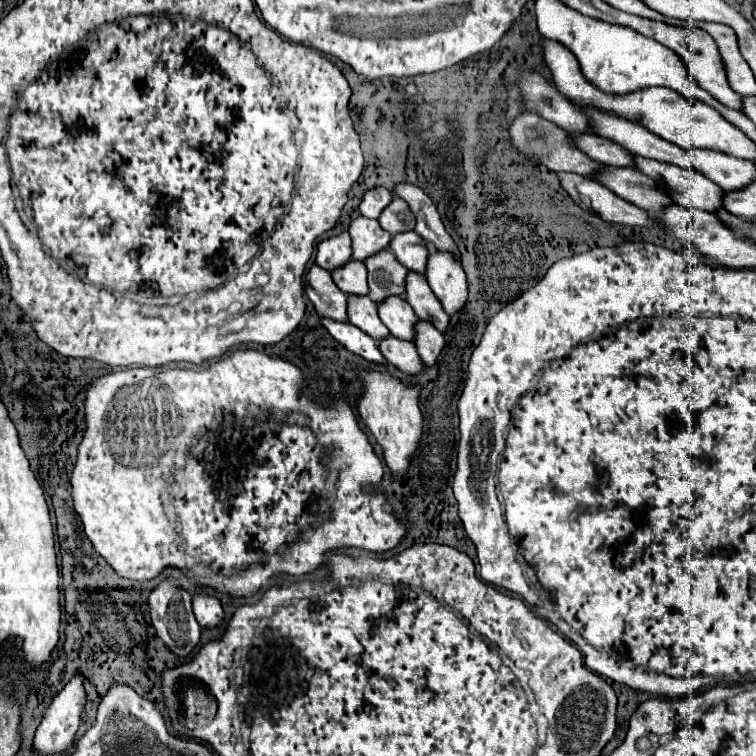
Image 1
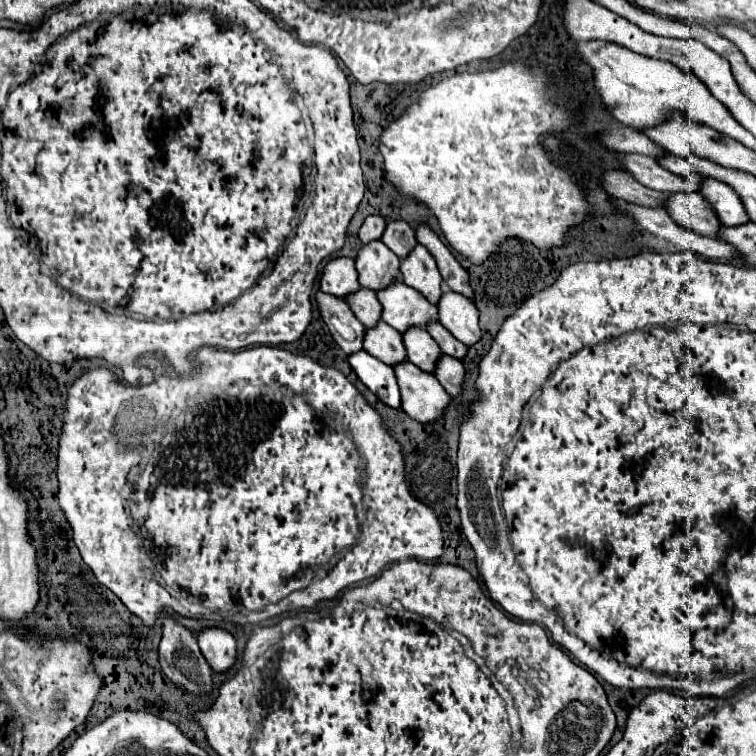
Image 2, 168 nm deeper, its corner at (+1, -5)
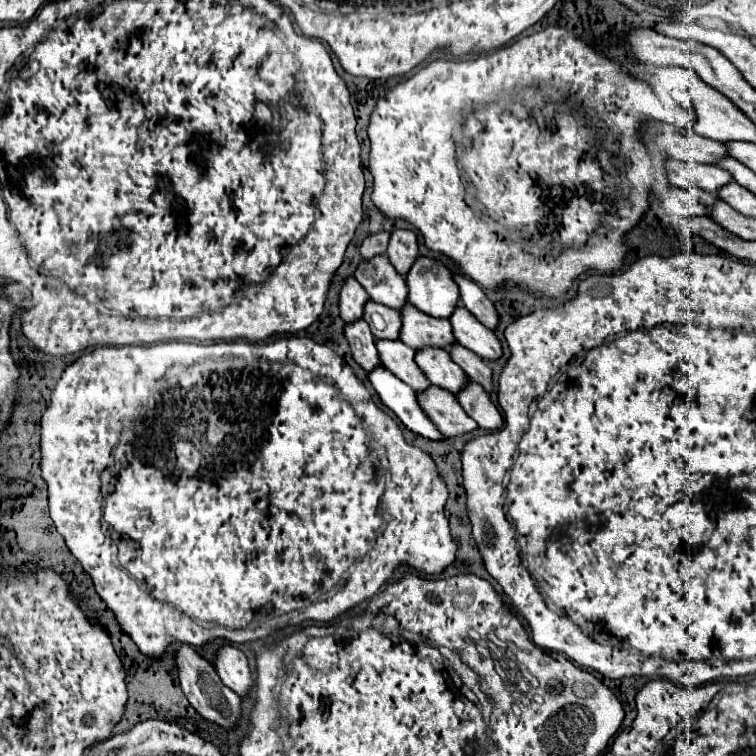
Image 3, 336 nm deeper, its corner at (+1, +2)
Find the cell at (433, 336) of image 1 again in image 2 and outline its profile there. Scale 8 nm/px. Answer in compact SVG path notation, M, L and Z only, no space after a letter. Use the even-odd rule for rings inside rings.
M443 355L443 359L439 359L439 367L435 371L435 377L439 379L439 383L445 387L445 391L453 399L463 395L465 367L463 367L463 363L459 359L451 359L449 355Z

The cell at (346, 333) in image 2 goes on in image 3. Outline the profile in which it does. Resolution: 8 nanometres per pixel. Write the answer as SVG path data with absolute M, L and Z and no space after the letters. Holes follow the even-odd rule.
M359 318L351 324L345 324L343 328L345 332L345 338L351 346L351 352L353 352L353 358L355 362L363 368L363 370L373 370L379 362L379 356L377 356L377 348L375 348L375 338L373 334L369 332L369 324Z

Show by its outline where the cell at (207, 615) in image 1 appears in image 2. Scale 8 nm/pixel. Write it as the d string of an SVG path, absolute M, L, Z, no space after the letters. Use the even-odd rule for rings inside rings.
M203 629L199 633L199 647L215 673L227 673L237 661L237 645L225 629Z

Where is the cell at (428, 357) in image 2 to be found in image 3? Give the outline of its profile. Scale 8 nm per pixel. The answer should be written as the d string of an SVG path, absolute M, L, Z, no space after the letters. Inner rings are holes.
M423 348L423 352L415 354L415 362L429 382L453 394L457 394L465 384L467 374L451 360L449 352L443 352L443 348Z

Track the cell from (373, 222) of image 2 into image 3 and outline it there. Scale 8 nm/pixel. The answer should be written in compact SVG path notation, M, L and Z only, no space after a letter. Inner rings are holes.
M381 230L381 232L375 232L375 234L369 234L363 244L361 244L361 256L363 258L371 258L375 254L383 254L387 250L387 242L389 242L389 232Z

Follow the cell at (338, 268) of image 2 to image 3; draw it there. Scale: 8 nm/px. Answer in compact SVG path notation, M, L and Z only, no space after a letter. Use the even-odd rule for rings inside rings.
M347 276L339 290L339 314L345 322L353 322L363 316L363 306L369 300L369 294L365 288L353 278Z

